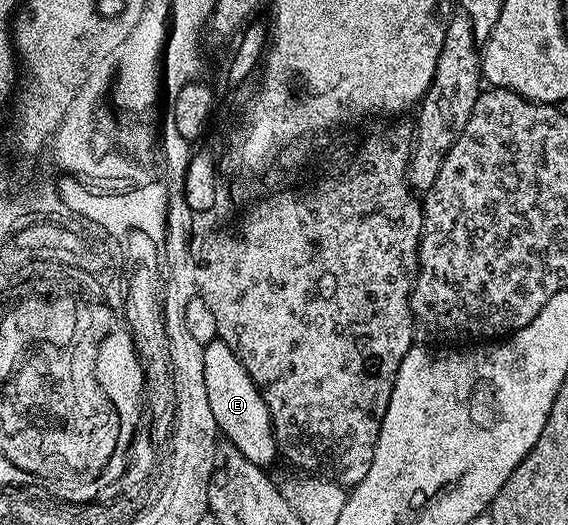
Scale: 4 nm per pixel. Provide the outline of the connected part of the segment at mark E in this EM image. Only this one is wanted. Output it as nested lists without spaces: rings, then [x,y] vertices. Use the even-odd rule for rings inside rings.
[[[218,339],[204,344],[205,355],[205,391],[209,394],[209,407],[213,411],[213,419],[217,423],[220,434],[231,440],[230,446],[240,452],[245,459],[255,465],[270,467],[280,456],[279,445],[275,442],[273,423],[269,409],[265,407],[265,399],[261,399],[261,391],[249,379],[249,371],[241,367],[241,359],[229,351],[226,343]]]

